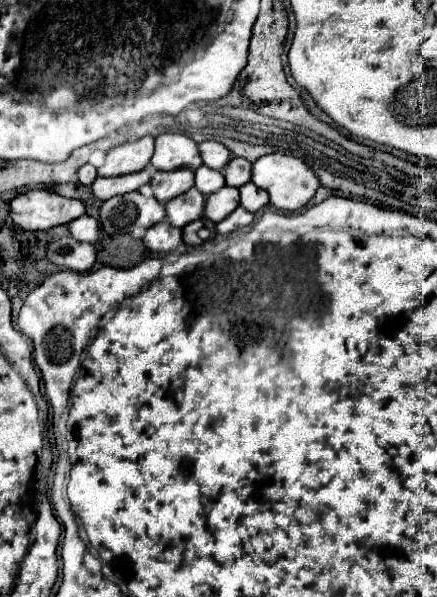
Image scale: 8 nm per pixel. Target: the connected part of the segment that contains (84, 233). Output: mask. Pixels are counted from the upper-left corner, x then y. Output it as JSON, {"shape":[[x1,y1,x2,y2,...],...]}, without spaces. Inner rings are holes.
{"shape":[[84,214,68,224,70,234,80,242,96,242,100,238,100,224,96,218]]}

